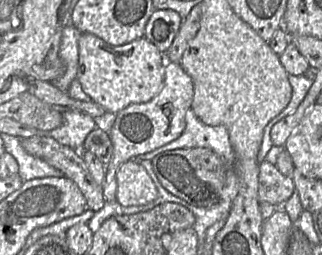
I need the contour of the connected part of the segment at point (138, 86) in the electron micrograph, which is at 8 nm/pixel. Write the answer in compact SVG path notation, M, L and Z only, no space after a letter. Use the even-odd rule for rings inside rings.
M81 32L76 79L90 100L117 114L129 105L149 101L159 92L165 63L164 53L144 37L113 46L94 34Z

